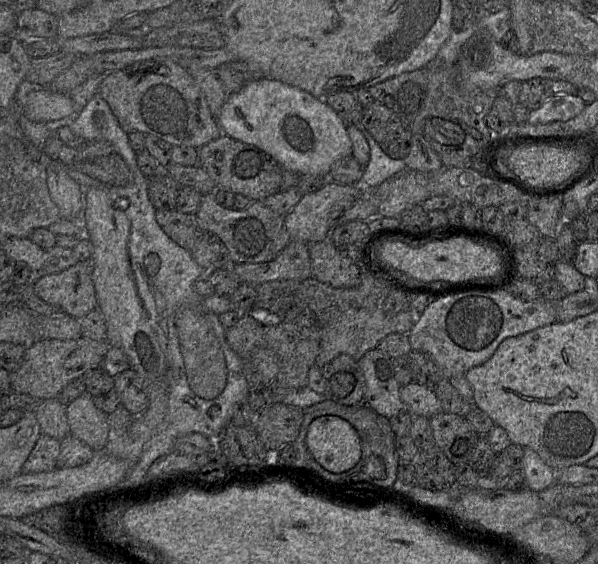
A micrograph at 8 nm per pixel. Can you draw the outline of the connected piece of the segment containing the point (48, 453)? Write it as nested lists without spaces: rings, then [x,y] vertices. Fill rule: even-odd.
[[[41,434],[23,464],[21,473],[39,473],[55,469],[60,453],[60,441]]]

